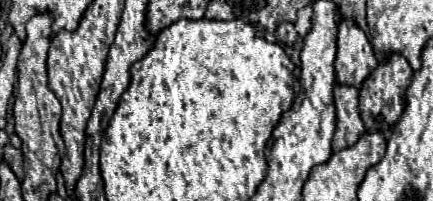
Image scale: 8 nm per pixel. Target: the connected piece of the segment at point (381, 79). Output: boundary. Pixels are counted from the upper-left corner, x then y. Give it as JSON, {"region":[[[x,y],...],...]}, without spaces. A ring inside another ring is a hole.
{"region":[[[391,54],[365,78],[361,86],[361,94],[359,94],[359,110],[361,110],[361,120],[365,122],[367,132],[373,132],[373,130],[387,132],[399,120],[405,108],[405,90],[411,84],[411,76],[413,76],[413,70],[407,58],[401,54]]]}

